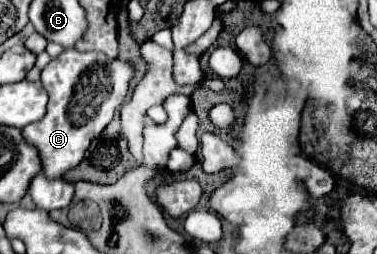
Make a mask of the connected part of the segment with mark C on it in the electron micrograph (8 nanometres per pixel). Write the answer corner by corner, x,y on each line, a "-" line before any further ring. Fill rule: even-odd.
68,48
60,56
50,60
50,64
42,70
42,84
50,96
44,120
38,120
36,124
28,124
22,128
26,140
38,148
44,164
42,172
48,178
60,178
64,176
64,172
80,164
90,142
108,126
116,108
124,102
132,78
134,68
130,62
108,60
106,56
102,56
102,52
78,52
74,48
-
78,80
80,80
80,116
74,116
70,100
-
72,116
80,118
80,122
72,122

